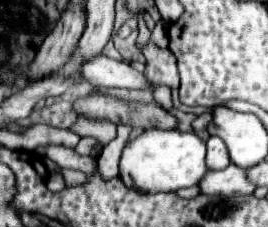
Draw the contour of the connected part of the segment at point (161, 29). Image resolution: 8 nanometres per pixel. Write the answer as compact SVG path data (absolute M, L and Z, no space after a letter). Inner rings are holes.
M157 22L155 30L151 32L151 40L161 46L161 48L167 48L167 24L165 22Z

